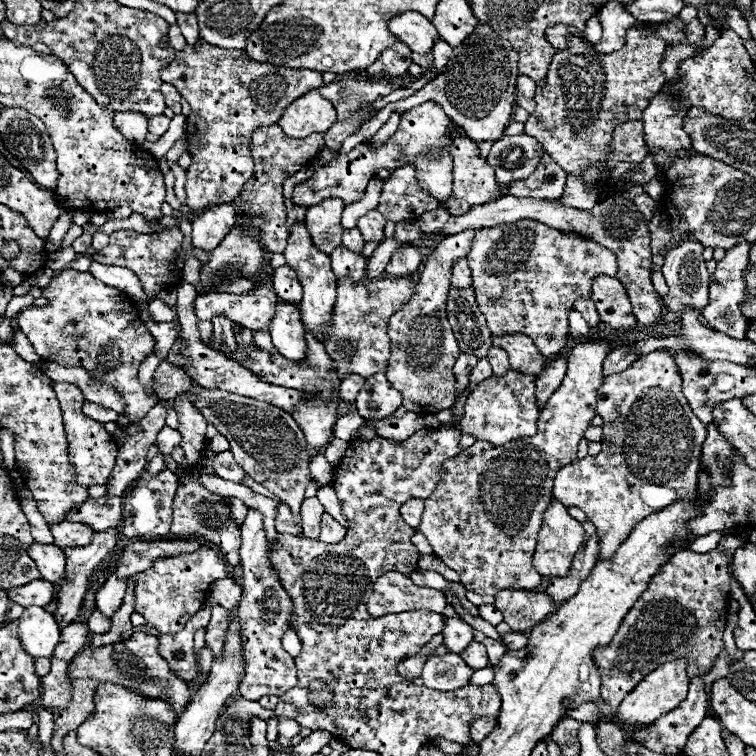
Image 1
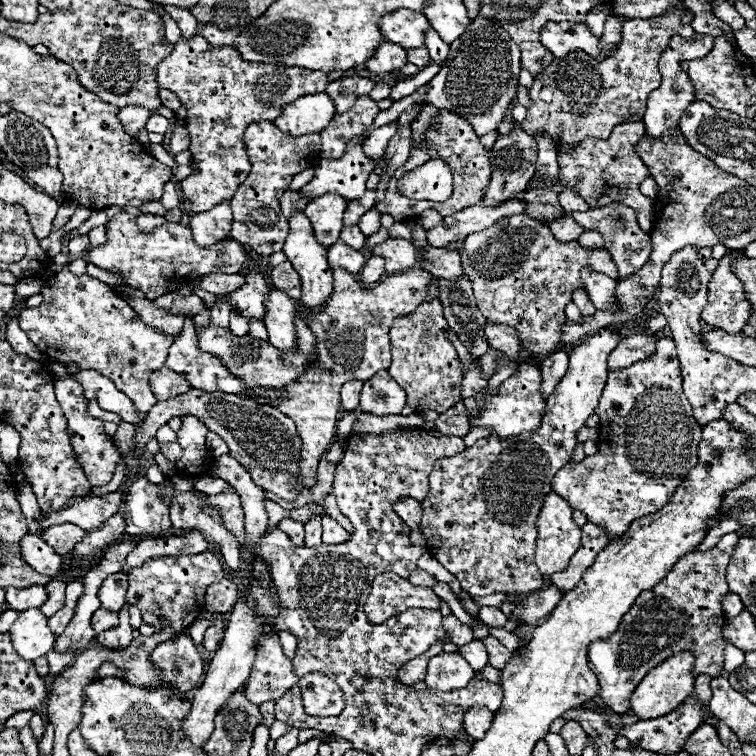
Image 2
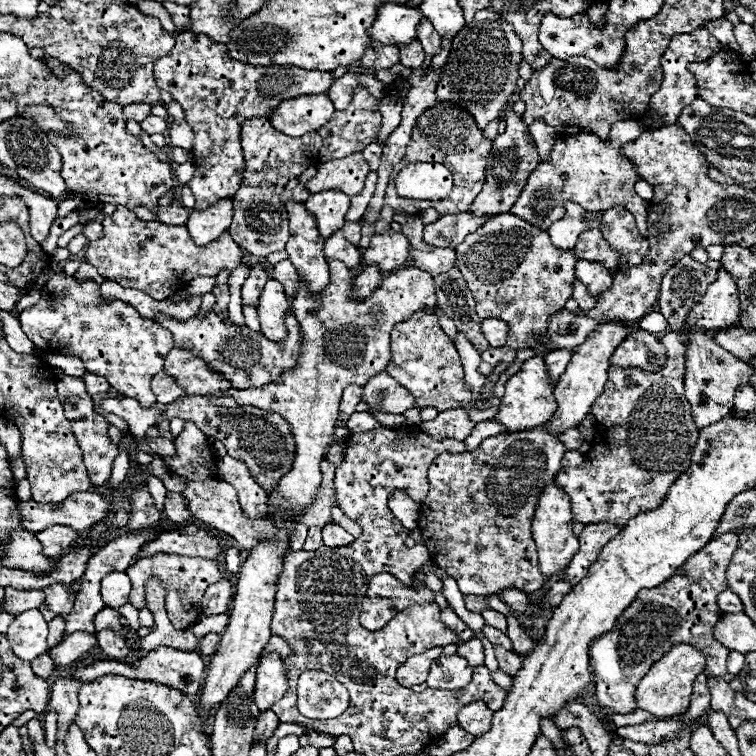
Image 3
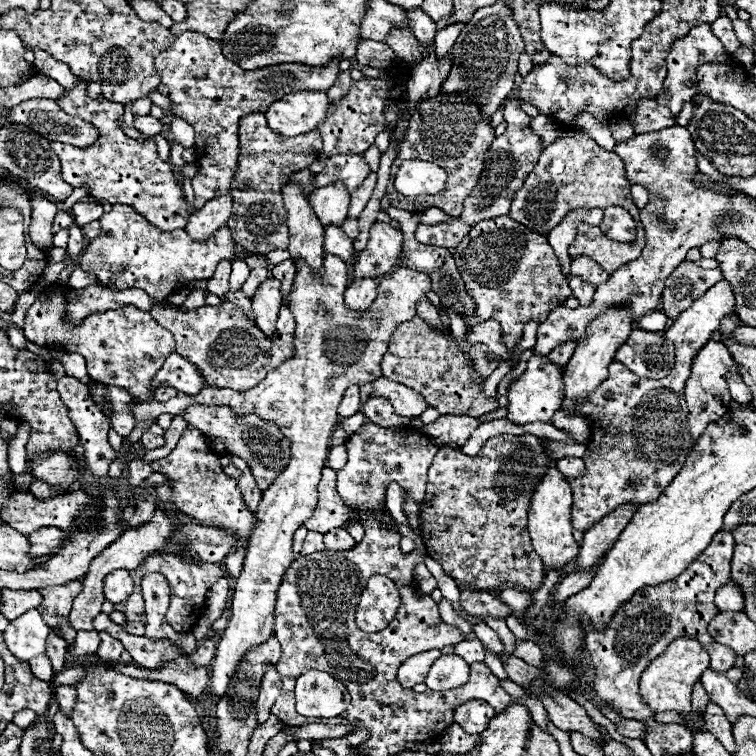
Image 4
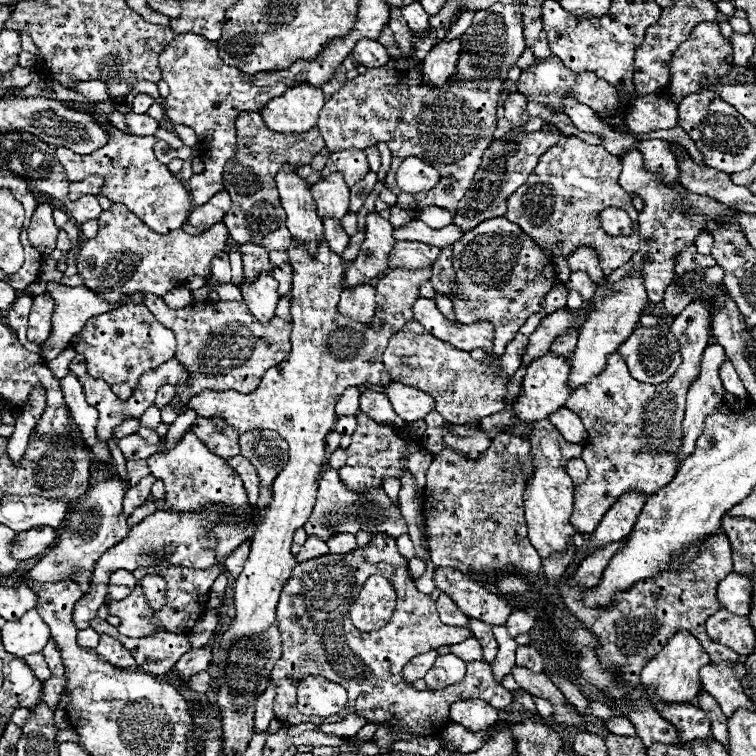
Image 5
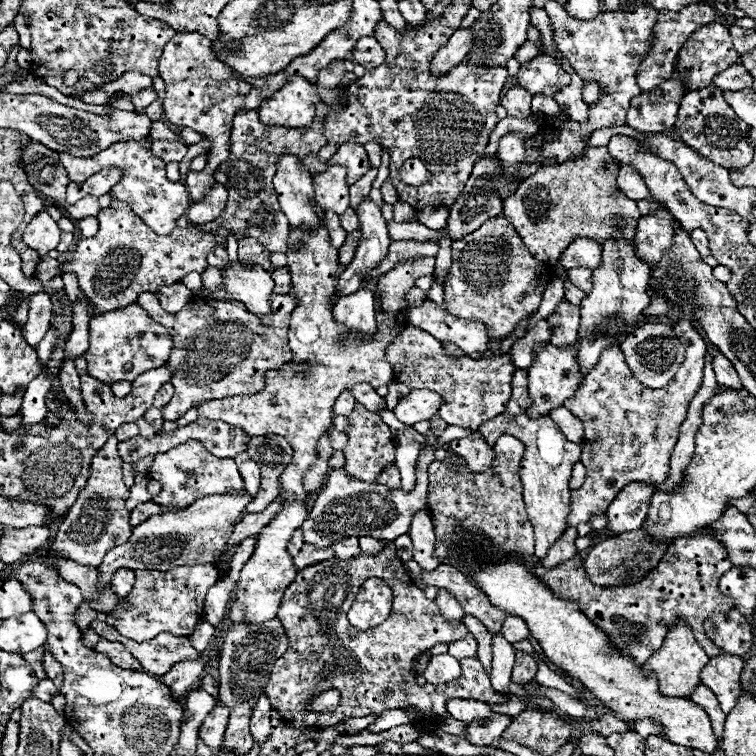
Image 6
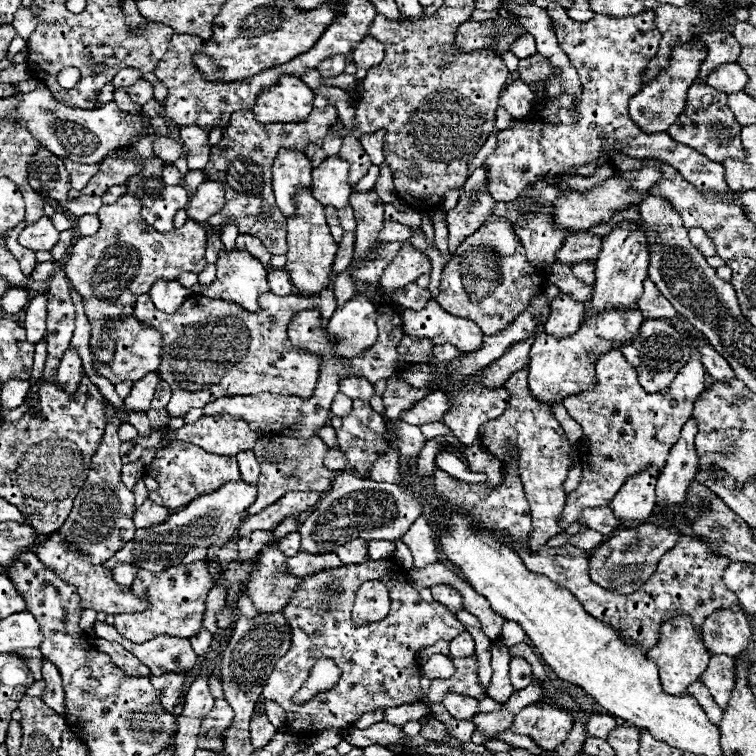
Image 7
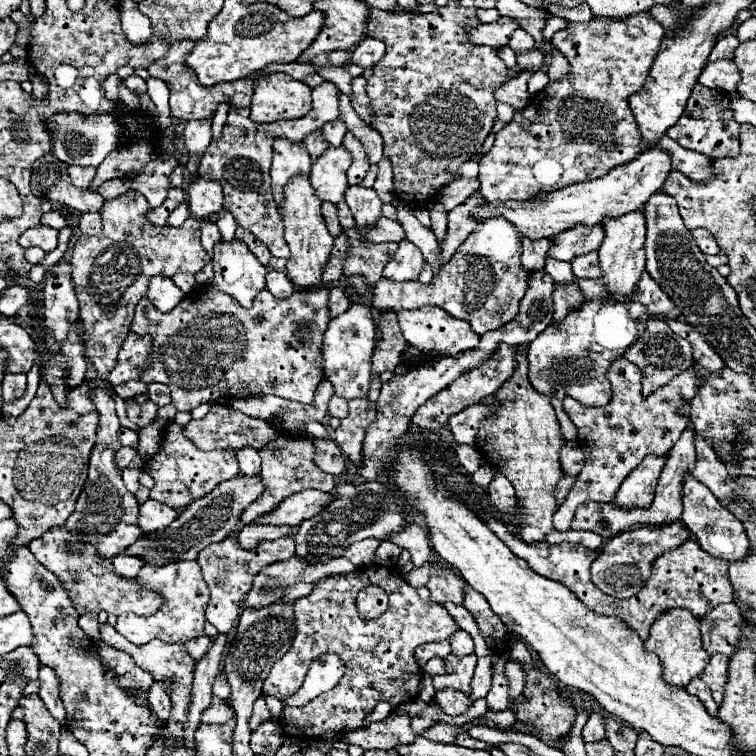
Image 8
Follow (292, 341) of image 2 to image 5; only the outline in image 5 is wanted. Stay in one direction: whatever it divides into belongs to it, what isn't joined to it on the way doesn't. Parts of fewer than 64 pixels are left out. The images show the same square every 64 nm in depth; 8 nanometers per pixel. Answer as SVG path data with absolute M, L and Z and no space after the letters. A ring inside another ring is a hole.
M258 276L254 282L242 280L236 284L244 296L244 302L248 304L250 312L256 316L260 324L268 324L268 320L274 318L276 302L278 302L278 282L270 276Z

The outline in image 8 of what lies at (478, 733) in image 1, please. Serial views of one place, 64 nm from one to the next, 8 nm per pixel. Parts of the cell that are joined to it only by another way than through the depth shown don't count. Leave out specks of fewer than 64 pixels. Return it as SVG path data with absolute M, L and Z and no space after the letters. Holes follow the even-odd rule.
M454 688L436 690L432 702L438 704L442 708L442 712L448 714L448 716L460 716L460 714L464 714L470 708L468 696L464 692L454 690Z

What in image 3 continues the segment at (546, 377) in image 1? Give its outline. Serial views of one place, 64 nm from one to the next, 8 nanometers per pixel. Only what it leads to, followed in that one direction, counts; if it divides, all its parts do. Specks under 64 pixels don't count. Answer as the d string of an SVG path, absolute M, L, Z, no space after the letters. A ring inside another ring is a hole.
M560 348L560 350L554 350L554 352L548 352L544 354L544 360L546 360L546 366L552 374L552 380L558 380L560 374L566 370L566 364L570 362L570 356L572 356L572 348Z

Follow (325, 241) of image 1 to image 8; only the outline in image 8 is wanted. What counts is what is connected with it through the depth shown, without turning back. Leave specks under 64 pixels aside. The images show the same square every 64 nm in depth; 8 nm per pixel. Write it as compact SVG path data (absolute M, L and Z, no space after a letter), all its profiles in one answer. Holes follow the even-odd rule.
M328 146L324 154L316 160L316 164L312 164L310 182L320 200L328 200L334 204L344 200L344 192L348 188L346 170L350 168L350 164L352 156L342 146Z

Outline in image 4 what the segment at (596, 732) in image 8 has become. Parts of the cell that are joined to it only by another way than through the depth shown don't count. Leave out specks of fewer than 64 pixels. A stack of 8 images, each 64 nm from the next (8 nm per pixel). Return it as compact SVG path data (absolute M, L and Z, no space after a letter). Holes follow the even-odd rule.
M626 718L622 722L616 722L616 732L626 738L644 738L644 734L646 734L646 730L640 722L626 720Z

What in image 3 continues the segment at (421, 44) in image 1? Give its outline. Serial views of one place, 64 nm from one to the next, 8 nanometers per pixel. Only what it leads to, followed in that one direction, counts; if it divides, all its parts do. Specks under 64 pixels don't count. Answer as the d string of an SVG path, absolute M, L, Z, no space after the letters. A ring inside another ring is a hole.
M382 4L376 10L376 20L368 30L368 36L382 44L406 44L416 40L416 26L420 22L420 12L416 8L406 8L398 4Z

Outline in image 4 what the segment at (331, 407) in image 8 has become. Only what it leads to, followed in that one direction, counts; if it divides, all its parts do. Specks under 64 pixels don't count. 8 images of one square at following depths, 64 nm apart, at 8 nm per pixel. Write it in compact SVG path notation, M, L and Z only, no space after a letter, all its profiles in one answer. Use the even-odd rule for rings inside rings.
M350 386L346 392L344 392L344 398L338 406L338 416L346 418L346 416L352 416L354 412L360 410L360 394L358 394L358 386Z

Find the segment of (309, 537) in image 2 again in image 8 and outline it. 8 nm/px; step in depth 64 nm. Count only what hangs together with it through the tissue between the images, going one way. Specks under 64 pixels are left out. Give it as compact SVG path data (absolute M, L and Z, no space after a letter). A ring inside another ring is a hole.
M294 556L290 560L276 562L276 564L270 564L270 566L262 568L262 572L252 582L252 590L246 594L244 604L252 606L252 608L268 606L270 602L276 602L280 596L284 596L286 588L290 584L318 582L318 580L322 580L326 576L342 576L342 574L358 572L358 570L360 568L354 566L346 558L330 560L328 564L310 566L304 560L300 560L298 556Z

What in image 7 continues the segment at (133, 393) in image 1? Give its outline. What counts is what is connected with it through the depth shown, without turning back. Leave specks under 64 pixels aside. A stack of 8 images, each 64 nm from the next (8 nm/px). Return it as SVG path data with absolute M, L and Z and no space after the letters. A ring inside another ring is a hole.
M44 294L34 296L28 302L28 308L24 312L24 328L32 344L44 338L46 334L46 296ZM134 316L120 318L120 320L108 320L104 332L108 332L116 340L116 352L114 352L114 362L104 366L100 362L94 362L96 372L104 378L108 378L112 384L130 380L136 382L144 378L148 372L154 372L160 362L160 350L162 350L162 334L150 326L140 324Z

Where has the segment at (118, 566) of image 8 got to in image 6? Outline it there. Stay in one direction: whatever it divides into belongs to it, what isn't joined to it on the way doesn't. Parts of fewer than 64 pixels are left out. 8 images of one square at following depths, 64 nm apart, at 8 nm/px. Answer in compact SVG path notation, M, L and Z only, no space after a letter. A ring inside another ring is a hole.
M118 568L114 572L112 586L114 586L114 592L118 592L118 596L128 596L132 584L134 584L134 570L130 570L130 568Z

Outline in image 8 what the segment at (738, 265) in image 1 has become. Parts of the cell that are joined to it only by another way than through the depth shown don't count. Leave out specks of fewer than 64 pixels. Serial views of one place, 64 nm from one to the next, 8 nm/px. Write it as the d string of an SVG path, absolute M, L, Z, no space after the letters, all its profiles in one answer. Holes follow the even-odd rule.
M626 358L612 362L608 370L608 380L612 384L612 400L602 408L586 408L576 400L562 400L562 406L574 426L578 428L578 444L586 454L584 470L578 474L570 494L564 504L554 514L554 530L570 530L570 522L578 504L584 502L612 502L624 478L648 456L668 452L688 424L690 400L698 390L696 368L674 376L666 386L656 388L650 396L642 394L642 372L636 364Z

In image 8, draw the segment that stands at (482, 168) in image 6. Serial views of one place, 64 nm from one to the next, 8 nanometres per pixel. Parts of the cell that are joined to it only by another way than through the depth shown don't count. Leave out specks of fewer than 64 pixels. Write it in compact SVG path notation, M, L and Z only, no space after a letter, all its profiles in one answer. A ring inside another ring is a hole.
M476 192L472 198L468 198L464 204L456 206L454 210L448 212L448 230L442 242L438 242L440 248L440 260L448 262L450 256L454 256L454 252L458 250L458 246L466 240L466 236L478 226L478 220L474 220L470 216L470 210L480 208L480 204L484 204L486 200L482 200L480 192Z

